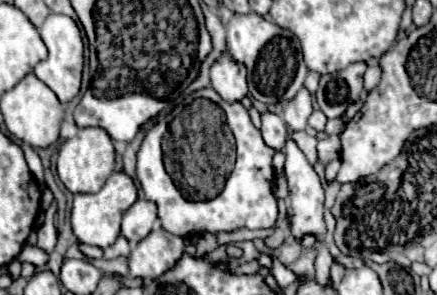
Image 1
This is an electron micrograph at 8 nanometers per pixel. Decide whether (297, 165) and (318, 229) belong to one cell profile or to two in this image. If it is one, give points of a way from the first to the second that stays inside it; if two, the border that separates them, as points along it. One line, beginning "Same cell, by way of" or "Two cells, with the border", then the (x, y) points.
Same cell, by way of (312, 196)

